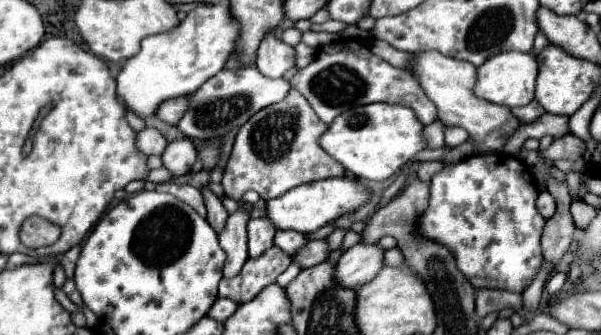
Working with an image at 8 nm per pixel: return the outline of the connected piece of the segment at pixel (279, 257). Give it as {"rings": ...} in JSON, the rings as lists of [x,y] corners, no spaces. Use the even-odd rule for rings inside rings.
{"rings":[[[273,245],[263,255],[247,259],[235,277],[221,279],[219,297],[229,297],[235,303],[251,301],[261,289],[271,285],[289,267],[289,263],[291,257]]]}

